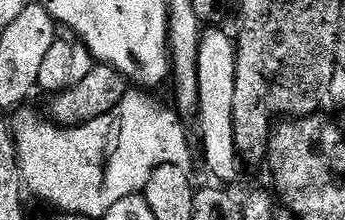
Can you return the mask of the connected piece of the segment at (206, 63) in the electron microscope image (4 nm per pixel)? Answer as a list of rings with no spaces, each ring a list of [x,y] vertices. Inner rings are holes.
[[[219,25],[204,30],[197,49],[197,91],[199,93],[199,139],[203,142],[203,159],[211,170],[212,180],[231,185],[239,175],[241,160],[235,144],[233,125],[233,93],[237,89],[237,43]]]

